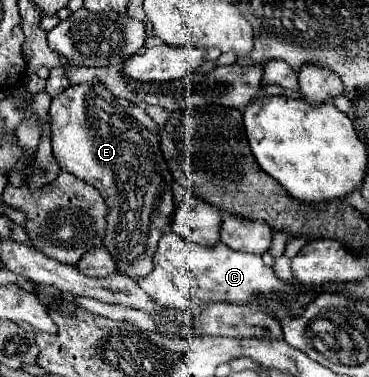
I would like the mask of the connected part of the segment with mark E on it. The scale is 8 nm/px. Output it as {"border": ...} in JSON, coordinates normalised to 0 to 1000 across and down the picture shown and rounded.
{"border":[[[238,220],[190,225],[179,241],[168,241],[141,263],[136,310],[141,310],[141,406],[163,448],[260,496],[293,544],[293,570],[287,570],[293,597],[276,645],[304,676],[320,724],[336,724],[358,740],[396,735],[417,714],[412,687],[423,671],[423,650],[439,618],[450,613],[450,602],[461,597],[472,565],[466,464],[434,406],[434,369],[423,363],[423,353],[401,347],[379,321],[347,305],[309,268],[304,247],[293,247],[282,225],[238,225]]]}

